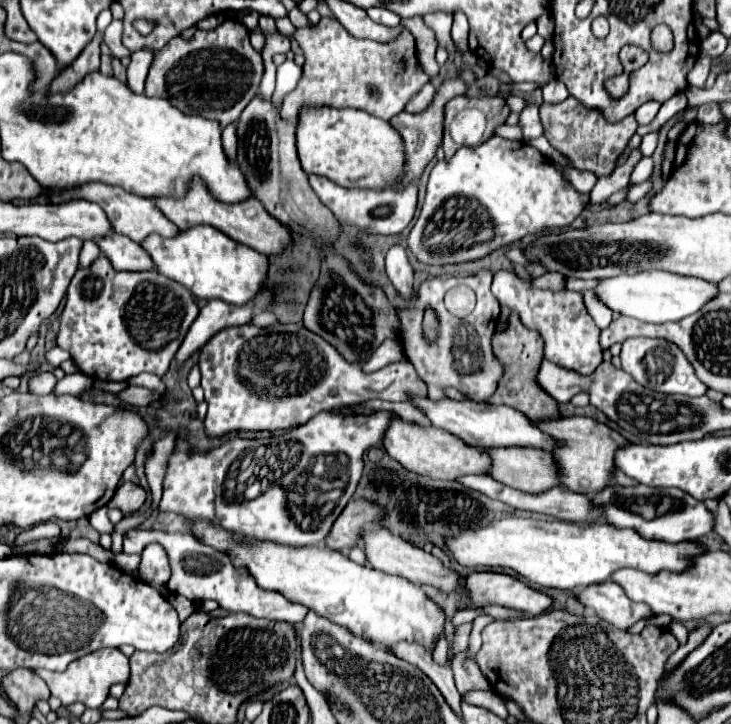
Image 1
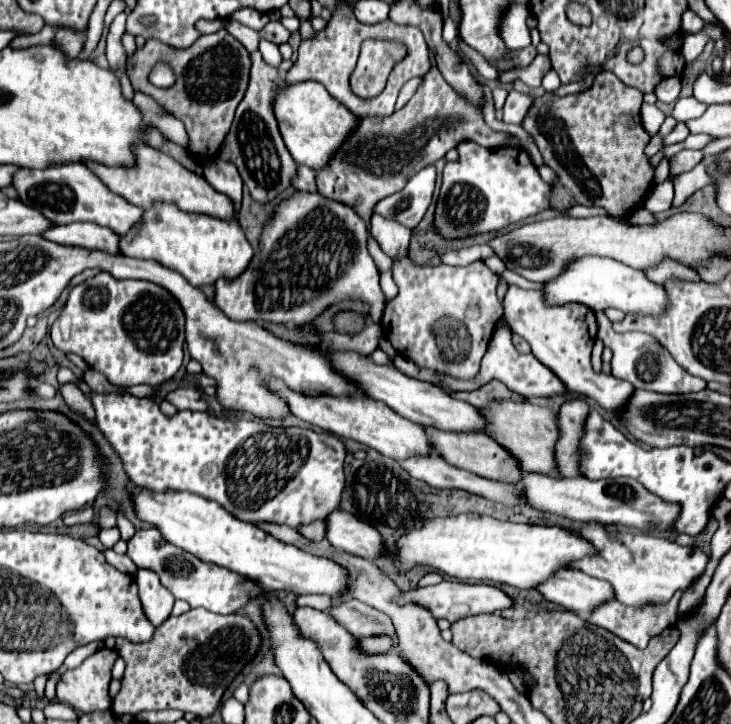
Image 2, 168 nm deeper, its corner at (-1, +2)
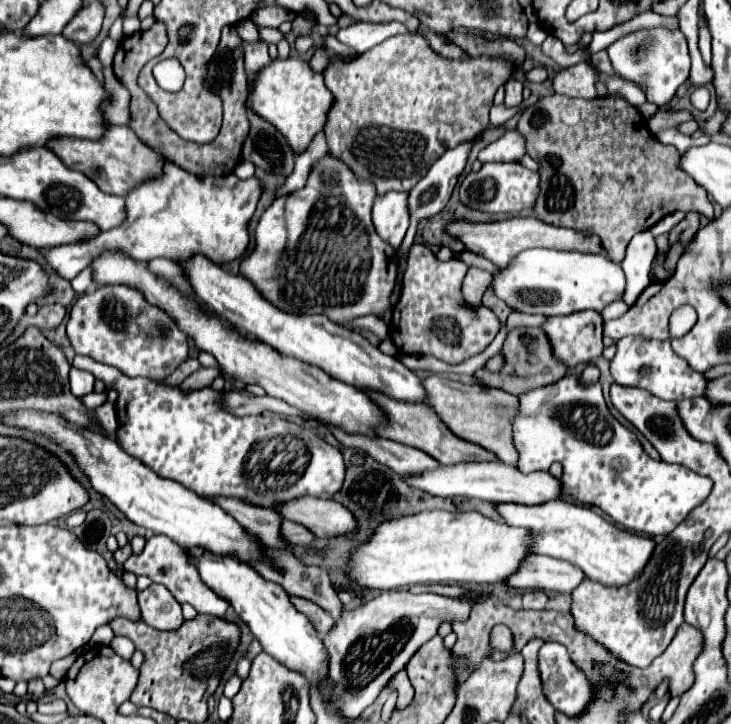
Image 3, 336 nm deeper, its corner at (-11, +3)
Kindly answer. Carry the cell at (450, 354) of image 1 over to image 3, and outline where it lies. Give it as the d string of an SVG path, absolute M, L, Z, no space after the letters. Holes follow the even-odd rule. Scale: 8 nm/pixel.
M413 243L403 273L401 299L393 307L393 319L389 325L389 335L401 353L433 355L455 365L489 347L501 325L487 307L479 307L475 315L463 307L461 281L467 269L469 267L461 261L437 261L427 245Z

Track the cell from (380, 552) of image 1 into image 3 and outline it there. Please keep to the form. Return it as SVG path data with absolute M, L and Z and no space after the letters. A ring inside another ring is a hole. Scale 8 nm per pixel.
M301 497L301 499L291 499L287 503L277 503L273 509L283 519L307 527L317 537L347 535L357 527L357 521L349 513L349 509L333 499Z

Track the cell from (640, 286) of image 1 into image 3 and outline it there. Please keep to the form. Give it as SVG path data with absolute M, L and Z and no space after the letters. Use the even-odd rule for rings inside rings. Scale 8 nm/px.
M553 249L521 251L505 269L493 275L489 285L493 295L505 301L517 313L531 315L571 315L575 311L603 311L609 303L619 301L625 291L625 273L621 265L611 263L605 255L565 253Z

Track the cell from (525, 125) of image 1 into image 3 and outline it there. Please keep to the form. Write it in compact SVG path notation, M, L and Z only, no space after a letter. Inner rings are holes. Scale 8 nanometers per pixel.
M509 79L505 83L505 105L507 107L515 107L521 103L521 91L523 91L523 83L519 79Z

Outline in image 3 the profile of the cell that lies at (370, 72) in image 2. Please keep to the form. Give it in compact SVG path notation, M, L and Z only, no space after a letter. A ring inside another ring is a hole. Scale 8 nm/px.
M395 35L359 55L357 61L331 61L323 71L325 87L333 95L325 133L329 153L343 159L359 177L371 179L377 193L411 191L427 169L451 147L471 139L489 127L489 109L497 87L513 75L515 61L501 57L435 59L435 51L419 35Z

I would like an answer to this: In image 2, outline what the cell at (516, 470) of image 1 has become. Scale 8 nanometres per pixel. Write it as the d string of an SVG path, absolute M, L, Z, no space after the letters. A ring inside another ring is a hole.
M425 428L431 436L431 442L435 444L435 450L449 462L451 466L469 470L477 476L489 478L489 480L499 480L499 482L519 482L521 476L527 472L521 470L519 460L505 448L501 446L493 436L487 436L485 432L441 432L433 428Z

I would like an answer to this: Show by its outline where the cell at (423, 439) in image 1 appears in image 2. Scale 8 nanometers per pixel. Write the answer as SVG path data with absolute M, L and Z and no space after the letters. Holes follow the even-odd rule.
M267 378L267 386L271 390L277 390L285 400L289 400L293 416L319 426L321 430L333 432L341 438L357 440L383 456L389 456L393 460L409 460L413 456L433 456L437 454L425 428L421 424L415 424L411 420L405 420L403 416L397 416L387 404L381 404L373 398L345 398L345 396L317 396L317 398L307 398L295 392L289 392L281 380Z

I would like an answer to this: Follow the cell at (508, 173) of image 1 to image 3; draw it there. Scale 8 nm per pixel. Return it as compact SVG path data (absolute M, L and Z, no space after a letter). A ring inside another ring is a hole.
M517 161L485 163L481 171L469 173L459 187L459 197L465 205L491 213L517 213L523 209L531 209L531 203L535 203L535 195L539 195L539 175L525 169Z

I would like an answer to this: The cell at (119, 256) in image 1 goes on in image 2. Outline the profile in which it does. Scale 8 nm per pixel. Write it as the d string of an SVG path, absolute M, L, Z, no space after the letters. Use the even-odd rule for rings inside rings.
M75 222L75 224L65 224L65 226L55 226L49 228L49 232L43 234L47 240L59 242L59 244L69 244L69 246L83 246L89 250L101 250L119 256L119 234L113 230L93 224L93 222Z

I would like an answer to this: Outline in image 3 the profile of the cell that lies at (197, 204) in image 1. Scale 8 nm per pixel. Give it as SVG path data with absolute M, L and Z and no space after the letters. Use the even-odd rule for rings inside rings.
M109 125L101 139L89 141L89 139L71 139L71 137L59 137L51 139L45 145L49 151L59 155L59 159L69 167L83 175L87 175L103 193L109 195L121 195L125 197L131 187L139 185L145 179L151 179L159 175L163 167L163 159L157 151L147 147L129 125Z

